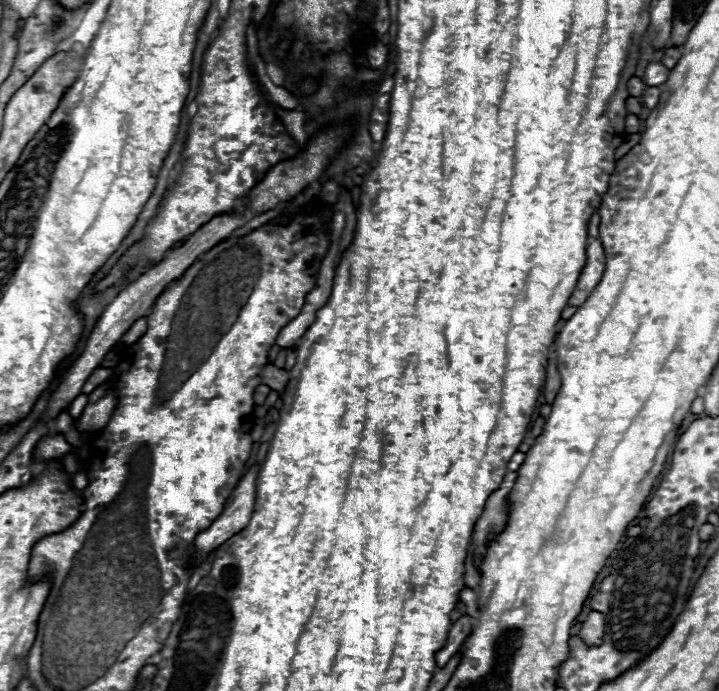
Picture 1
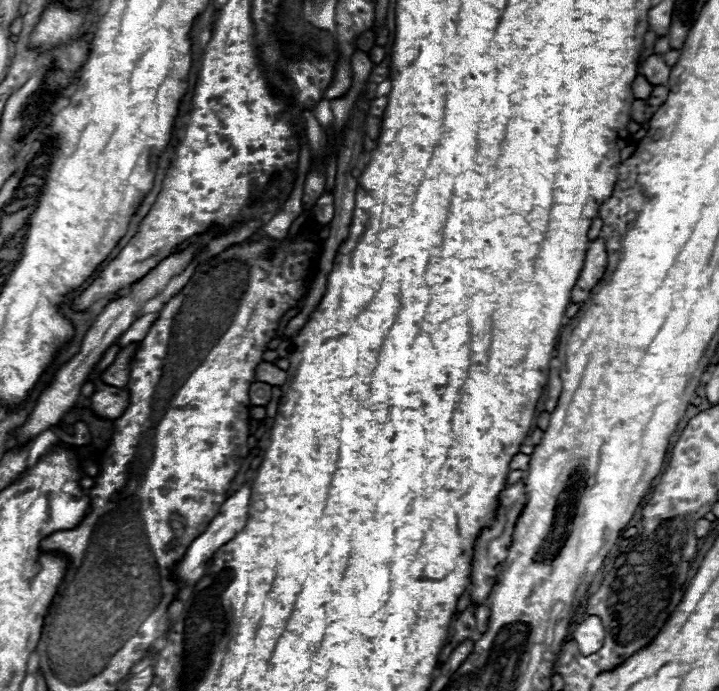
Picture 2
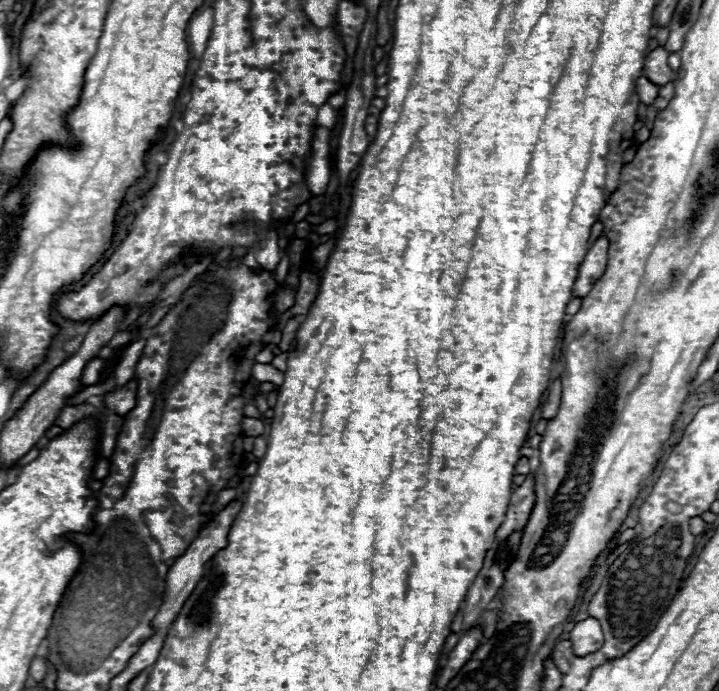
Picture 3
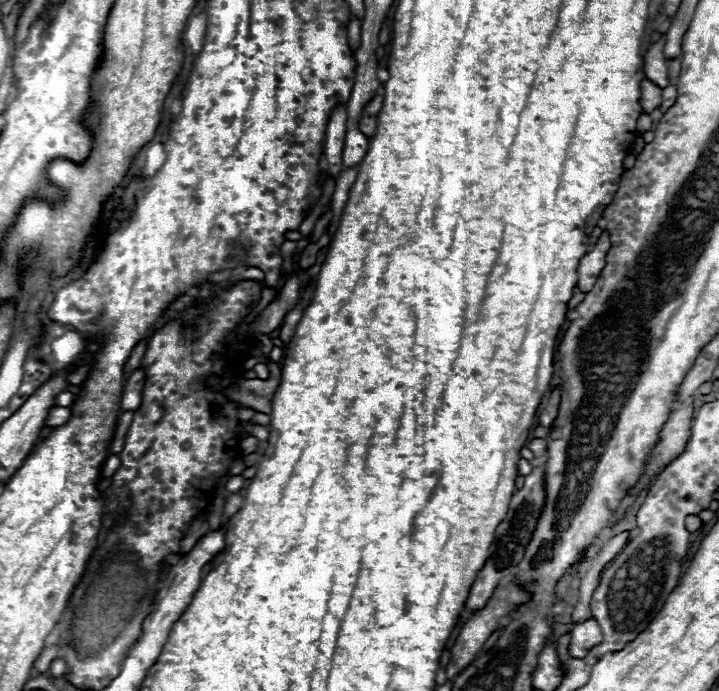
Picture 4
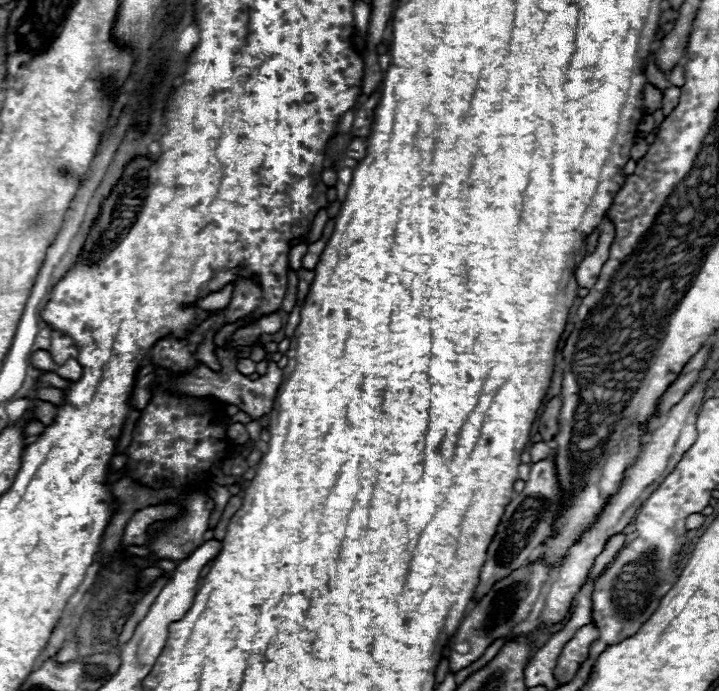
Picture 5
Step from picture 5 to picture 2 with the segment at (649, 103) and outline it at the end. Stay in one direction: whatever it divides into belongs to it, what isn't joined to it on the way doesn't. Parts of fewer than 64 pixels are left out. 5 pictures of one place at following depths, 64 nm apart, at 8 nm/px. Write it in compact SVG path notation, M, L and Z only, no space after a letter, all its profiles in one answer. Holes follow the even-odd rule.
M638 74L636 80L634 80L632 90L634 90L634 96L636 96L636 98L640 98L640 100L648 100L650 94L652 94L652 90L654 90L654 86L652 86L642 74Z

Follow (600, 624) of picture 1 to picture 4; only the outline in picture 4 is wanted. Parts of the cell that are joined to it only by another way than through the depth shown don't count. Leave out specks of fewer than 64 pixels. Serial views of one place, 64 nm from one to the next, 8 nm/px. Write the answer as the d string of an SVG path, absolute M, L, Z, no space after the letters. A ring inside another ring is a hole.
M590 618L588 622L576 624L572 628L570 636L572 638L570 638L568 652L570 652L572 658L584 658L592 646L602 642L602 632L600 632L600 626L594 618Z

